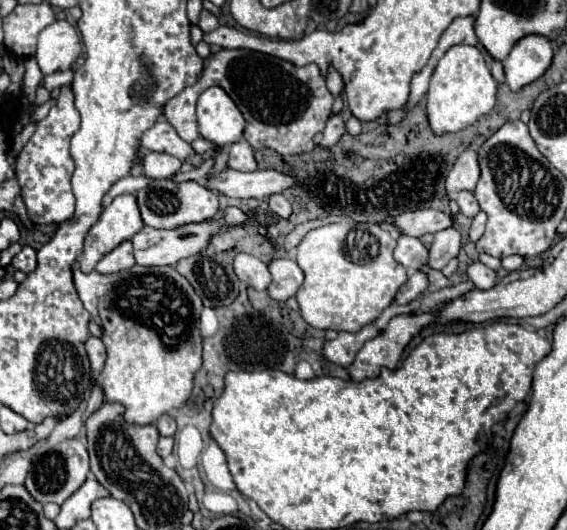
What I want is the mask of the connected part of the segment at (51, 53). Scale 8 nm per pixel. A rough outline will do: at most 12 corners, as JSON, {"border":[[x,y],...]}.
{"border":[[55,21],[39,33],[43,75],[67,71],[81,55],[73,25]]}

